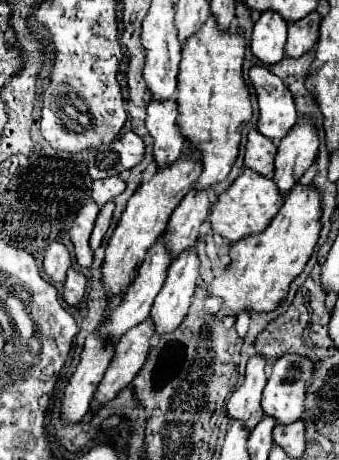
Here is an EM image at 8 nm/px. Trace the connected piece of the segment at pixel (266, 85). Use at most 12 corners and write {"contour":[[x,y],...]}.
{"contour":[[265,64],[249,78],[259,132],[281,140],[299,118],[293,94]]}

